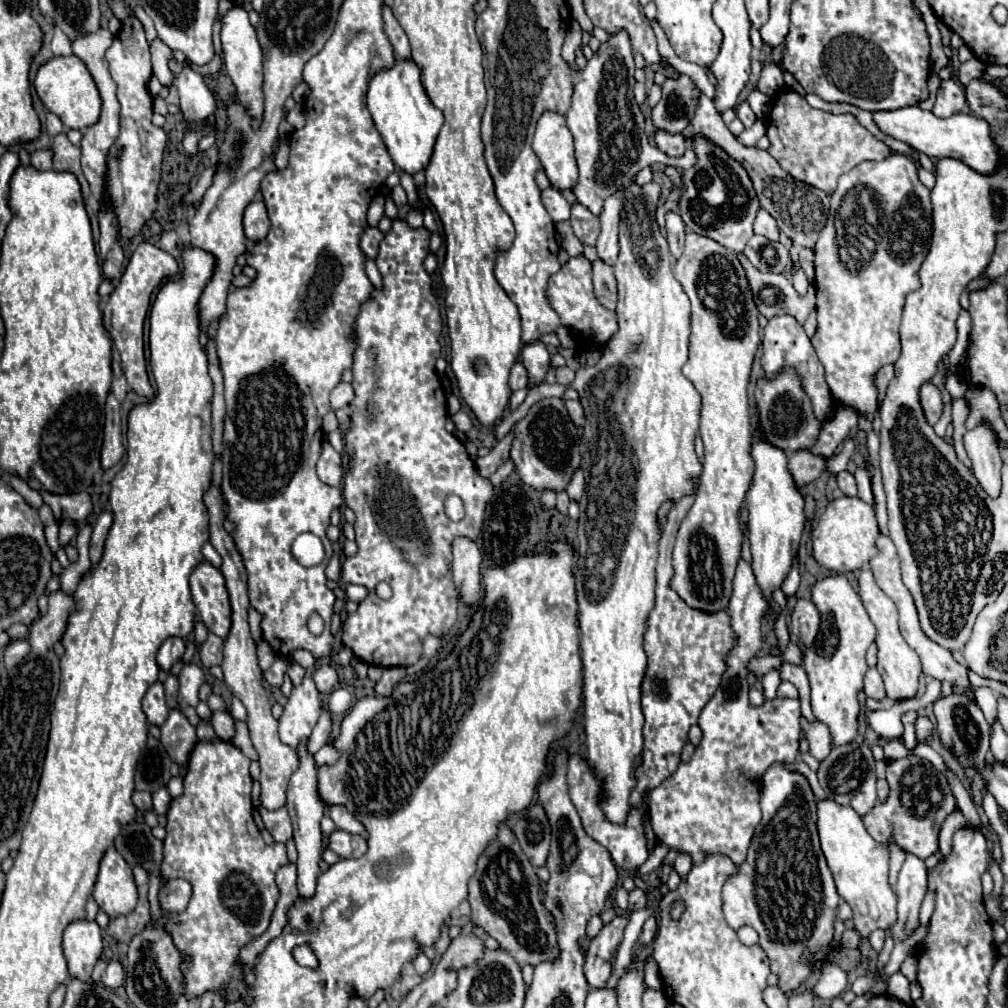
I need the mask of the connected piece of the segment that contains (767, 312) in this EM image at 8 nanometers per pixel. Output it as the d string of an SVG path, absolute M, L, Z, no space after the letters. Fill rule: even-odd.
M738 254L738 260L746 270L752 298L762 316L772 318L778 314L790 314L800 324L806 322L812 304L808 302L808 298L798 296L790 278L786 278L784 274L764 274L756 270L756 266L752 266L748 258L744 258L744 254Z

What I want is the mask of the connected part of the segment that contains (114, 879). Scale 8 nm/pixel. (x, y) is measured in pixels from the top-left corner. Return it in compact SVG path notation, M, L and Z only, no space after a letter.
M108 848L100 862L100 874L94 886L94 900L110 918L128 916L138 902L132 868L116 852Z

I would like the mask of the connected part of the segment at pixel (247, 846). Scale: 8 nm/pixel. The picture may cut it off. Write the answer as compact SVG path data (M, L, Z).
M214 740L198 742L190 754L188 772L184 776L184 794L170 802L166 838L164 838L164 878L184 878L192 884L192 898L182 914L170 914L168 932L174 938L180 954L190 954L192 962L182 964L186 976L186 996L194 998L206 990L222 990L226 1000L238 1000L246 996L246 982L242 980L244 968L236 964L240 948L266 932L272 912L278 902L278 886L274 876L278 868L288 864L284 844L264 844L254 820L252 820L252 778L248 774L250 758L246 758L236 746Z

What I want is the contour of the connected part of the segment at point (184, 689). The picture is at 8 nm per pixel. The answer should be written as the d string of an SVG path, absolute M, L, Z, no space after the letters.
M184 664L180 676L180 694L178 694L178 702L182 708L186 706L196 706L198 700L198 688L204 684L204 672L200 666L196 664Z

